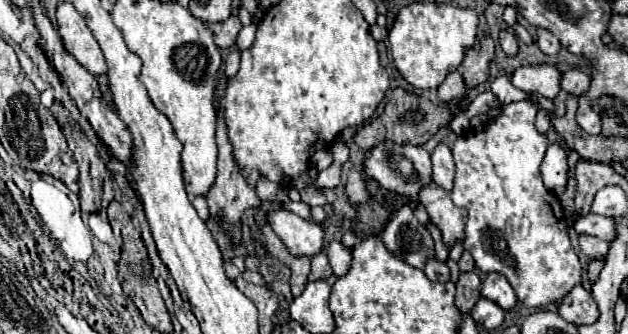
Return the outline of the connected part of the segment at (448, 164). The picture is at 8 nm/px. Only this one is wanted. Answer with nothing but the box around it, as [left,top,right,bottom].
[431,145,455,191]

